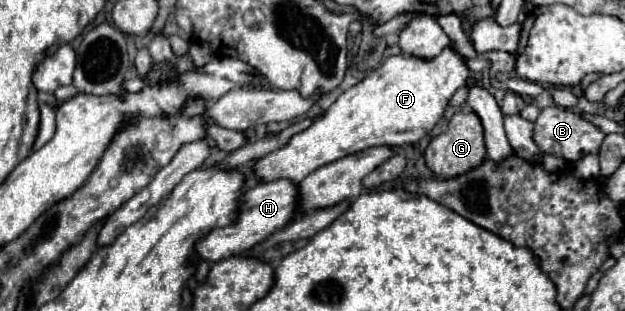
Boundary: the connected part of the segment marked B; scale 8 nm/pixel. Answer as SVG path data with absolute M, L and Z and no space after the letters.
M562 106L544 108L536 120L536 126L534 126L534 142L540 146L540 150L548 152L548 154L562 156L568 162L578 162L586 154L598 154L604 136L606 134L600 128L582 120L576 110L568 110Z

